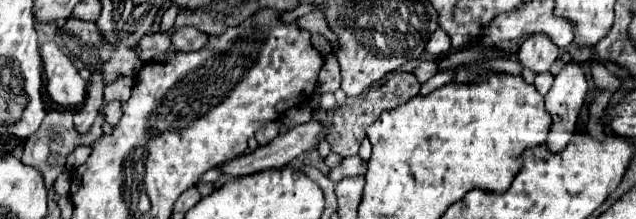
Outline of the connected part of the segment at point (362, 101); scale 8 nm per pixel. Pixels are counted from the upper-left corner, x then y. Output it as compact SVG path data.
M391 73L385 83L377 89L371 89L367 93L363 93L361 97L349 97L343 105L335 107L333 109L333 121L331 125L327 127L325 131L325 139L327 143L331 145L331 151L341 155L341 157L351 157L351 155L357 155L359 147L361 147L361 141L365 139L365 131L367 127L387 109L395 109L403 103L407 103L411 97L419 95L419 81L413 73Z

